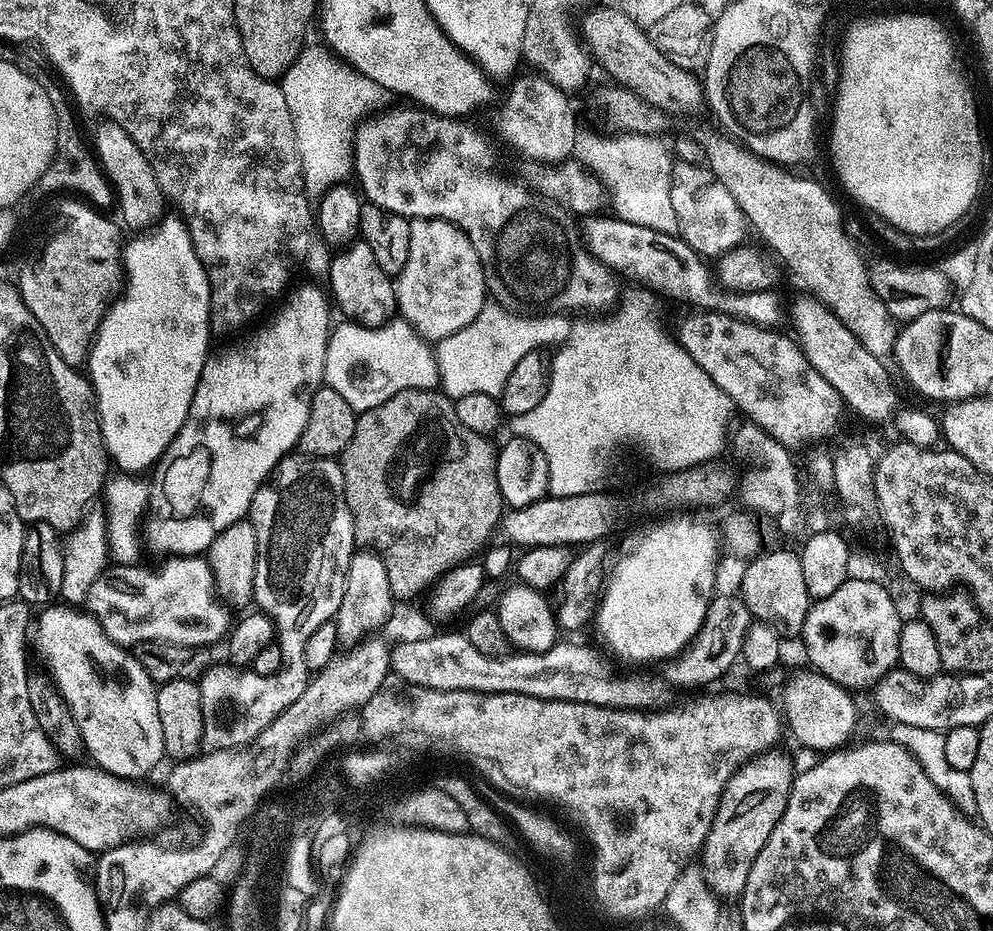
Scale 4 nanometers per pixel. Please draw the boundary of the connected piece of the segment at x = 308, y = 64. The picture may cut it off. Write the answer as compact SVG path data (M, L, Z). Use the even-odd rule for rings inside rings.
M311 44L301 49L299 58L281 77L280 85L294 122L304 187L309 197L319 198L353 175L355 131L361 121L387 105L390 94L331 49L322 51Z

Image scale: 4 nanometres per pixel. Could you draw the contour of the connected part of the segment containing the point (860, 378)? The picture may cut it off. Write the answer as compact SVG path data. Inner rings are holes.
M800 294L792 304L792 328L810 366L814 366L814 370L838 390L849 413L857 412L866 420L893 419L898 401L892 376L884 369L885 361L874 358L874 354L870 354L870 350L866 350L866 346L842 326L839 318L821 300L811 294Z

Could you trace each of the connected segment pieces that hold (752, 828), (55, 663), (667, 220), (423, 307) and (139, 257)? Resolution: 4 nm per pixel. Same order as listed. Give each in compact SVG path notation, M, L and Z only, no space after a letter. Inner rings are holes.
M778 751L761 752L759 756L741 764L720 796L716 817L712 820L712 828L702 849L702 868L709 887L717 897L736 898L743 892L750 866L754 866L754 858L758 858L762 846L766 846L770 830L778 826L778 818L782 818L782 810L786 810L794 779L794 760L791 755Z
M48 606L43 609L44 612L40 616L40 621L35 621L34 624L34 638L40 644L41 652L48 658L50 666L48 666L52 678L56 682L64 700L70 706L70 710L74 714L74 722L78 722L78 730L82 730L82 738L84 739L84 746L87 755L92 755L91 763L97 768L101 768L103 772L109 772L115 776L119 776L125 780L136 780L137 778L144 778L147 772L152 772L160 764L160 759L165 759L165 750L163 746L163 734L161 719L158 718L158 698L156 697L157 685L152 682L150 676L146 674L143 666L136 661L133 653L127 647L115 644L106 634L106 630L102 630L102 626L91 614L85 614L83 611L77 610L72 606Z
M577 131L573 146L575 159L600 180L610 201L610 208L612 204L611 211L620 219L638 226L650 226L650 230L671 236L677 235L680 231L678 214L674 214L674 205L670 203L670 178L674 160L669 145L667 148L656 134L647 132L611 135Z
M445 220L411 221L410 258L406 258L406 266L402 266L394 283L399 315L422 339L429 342L445 340L450 338L450 334L462 330L462 326L470 326L486 303L484 267L478 258L478 250L474 250L470 238L458 225Z
M165 215L156 227L137 236L140 236L137 240L123 245L126 285L122 298L114 300L100 320L100 328L88 353L86 375L96 398L104 445L111 461L125 473L144 474L159 461L170 442L174 442L190 414L190 402L202 366L210 355L208 336L212 287L204 263L192 245L188 225L179 215Z

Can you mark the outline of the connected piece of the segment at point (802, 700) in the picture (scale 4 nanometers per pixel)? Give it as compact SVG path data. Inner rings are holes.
M793 671L787 677L782 688L782 716L786 721L787 731L788 728L792 731L800 748L811 748L817 754L827 754L849 743L848 738L856 728L856 704L852 701L853 693L849 689L826 678L821 672L807 671Z

